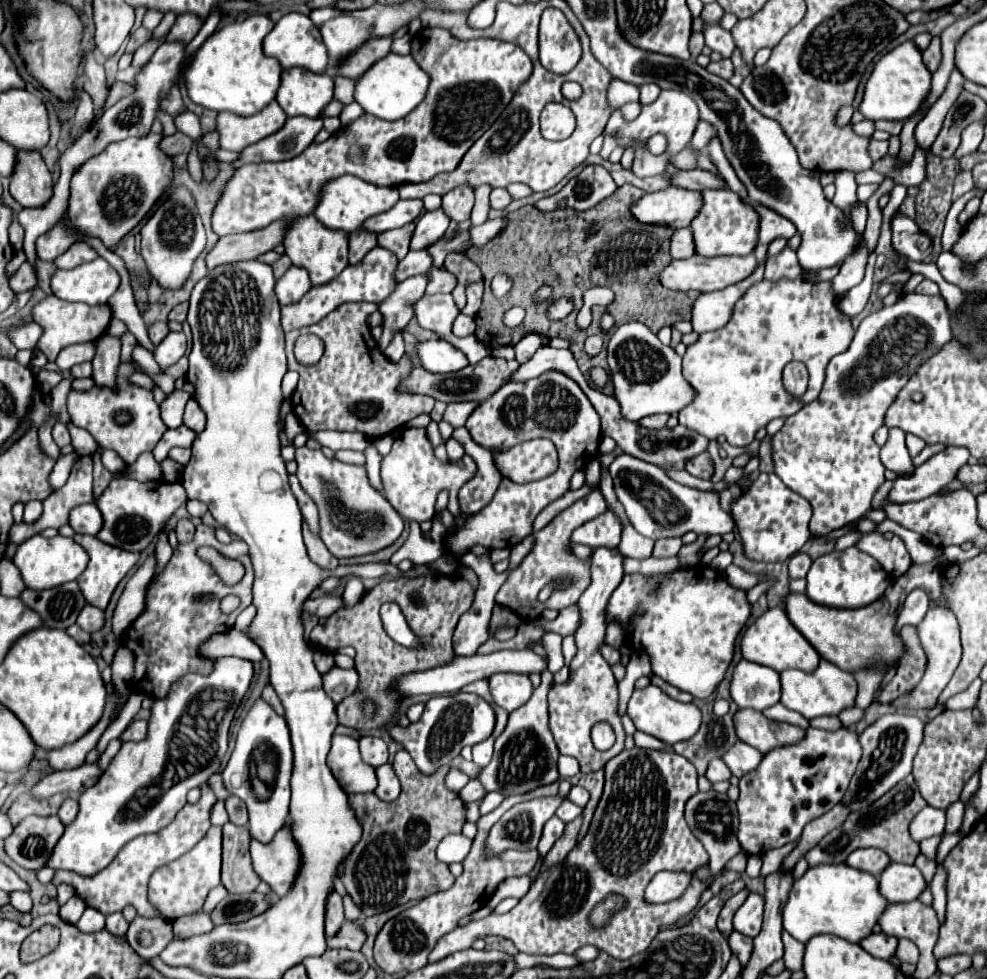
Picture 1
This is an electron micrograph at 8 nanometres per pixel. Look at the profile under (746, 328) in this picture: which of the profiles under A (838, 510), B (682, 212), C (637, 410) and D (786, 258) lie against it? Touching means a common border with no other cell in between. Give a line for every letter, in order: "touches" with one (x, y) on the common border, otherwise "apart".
A: touches (825, 375)
B: apart
C: touches (689, 384)
D: touches (783, 278)

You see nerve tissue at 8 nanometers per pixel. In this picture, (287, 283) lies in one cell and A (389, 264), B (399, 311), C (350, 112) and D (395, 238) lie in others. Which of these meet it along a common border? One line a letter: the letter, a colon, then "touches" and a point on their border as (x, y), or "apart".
A: touches (298, 300)
B: apart
C: apart
D: apart

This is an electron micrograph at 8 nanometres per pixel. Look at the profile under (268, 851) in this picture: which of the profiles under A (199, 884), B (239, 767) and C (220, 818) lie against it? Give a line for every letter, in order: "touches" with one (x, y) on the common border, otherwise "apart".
A: apart
B: touches (272, 838)
C: apart

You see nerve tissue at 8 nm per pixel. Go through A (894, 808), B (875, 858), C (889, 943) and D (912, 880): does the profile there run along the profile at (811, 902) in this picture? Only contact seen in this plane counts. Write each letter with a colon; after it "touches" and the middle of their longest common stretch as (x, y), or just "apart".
A: touches (828, 863)
B: touches (861, 870)
C: touches (868, 935)
D: touches (880, 892)

